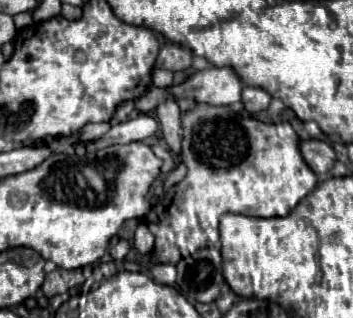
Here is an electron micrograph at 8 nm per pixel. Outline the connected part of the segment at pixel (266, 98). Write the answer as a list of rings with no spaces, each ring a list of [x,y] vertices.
[[[253,86],[243,88],[243,106],[249,114],[267,110],[269,102],[271,102],[271,94],[267,94],[263,88],[253,88]]]

